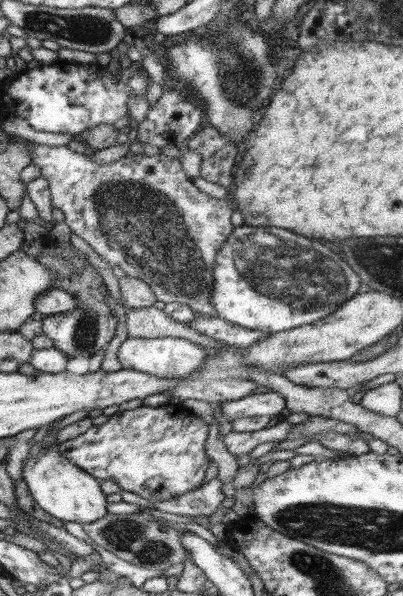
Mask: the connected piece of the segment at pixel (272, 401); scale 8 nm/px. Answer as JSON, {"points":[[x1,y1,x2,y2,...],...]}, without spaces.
{"points":[[275,392,251,394,237,401,220,402,221,413,225,417,273,417,287,411,286,401]]}

